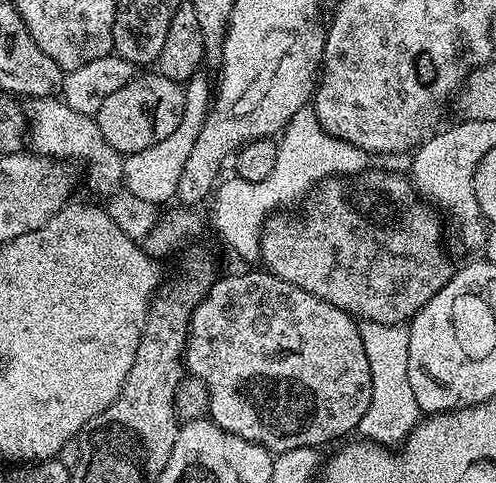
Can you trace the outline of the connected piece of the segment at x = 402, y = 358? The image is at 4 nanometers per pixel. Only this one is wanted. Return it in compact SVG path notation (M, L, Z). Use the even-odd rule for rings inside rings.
M372 321L362 322L359 334L369 359L369 375L373 375L373 395L369 399L369 411L361 415L357 433L364 441L395 447L406 441L421 420L421 410L409 383L409 335L403 325Z

